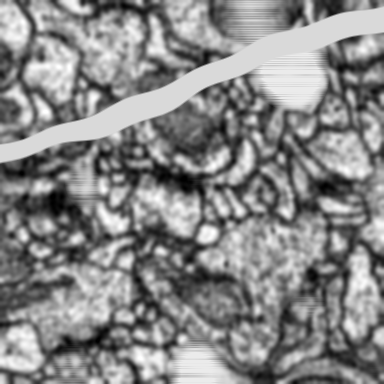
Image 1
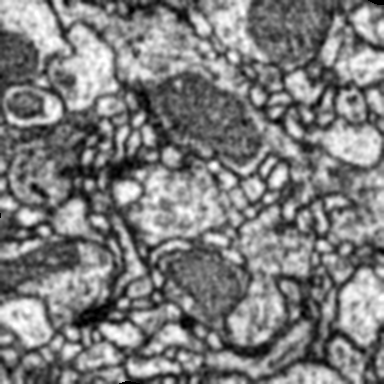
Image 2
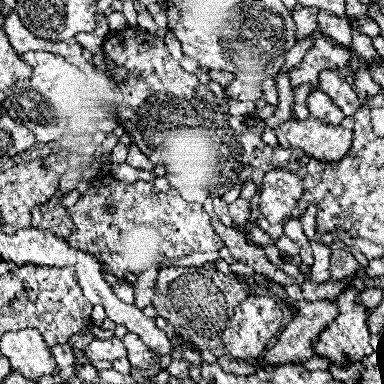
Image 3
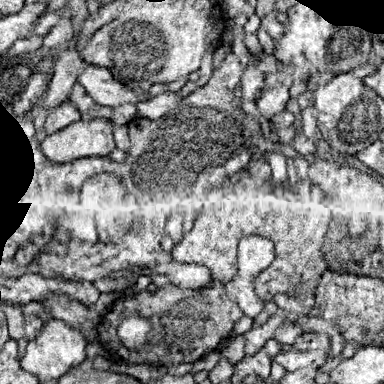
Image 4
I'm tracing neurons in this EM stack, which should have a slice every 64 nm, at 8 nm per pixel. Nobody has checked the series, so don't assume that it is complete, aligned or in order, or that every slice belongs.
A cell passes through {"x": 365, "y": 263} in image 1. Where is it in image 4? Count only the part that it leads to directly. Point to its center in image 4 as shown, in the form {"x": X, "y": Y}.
{"x": 48, "y": 356}

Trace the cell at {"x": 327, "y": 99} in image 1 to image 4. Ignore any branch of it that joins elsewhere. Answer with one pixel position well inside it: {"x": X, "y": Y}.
{"x": 58, "y": 117}

